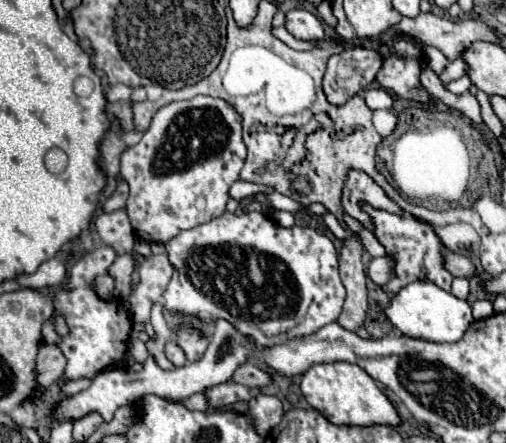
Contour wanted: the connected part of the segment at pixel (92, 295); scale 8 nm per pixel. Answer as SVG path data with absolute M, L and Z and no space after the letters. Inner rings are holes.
M100 246L92 252L88 252L86 256L78 258L68 272L68 278L70 278L68 290L60 290L54 296L54 308L66 316L70 334L60 338L54 332L52 320L44 324L42 334L44 334L46 342L58 344L62 348L64 356L68 358L68 364L66 364L66 378L68 380L78 380L84 376L94 378L102 370L122 368L122 364L126 362L128 336L130 336L130 328L132 328L130 316L118 300L106 302L106 300L98 298L98 294L90 286L90 282L98 274L108 272L108 266L114 262L114 258L116 258L116 252L110 246Z

